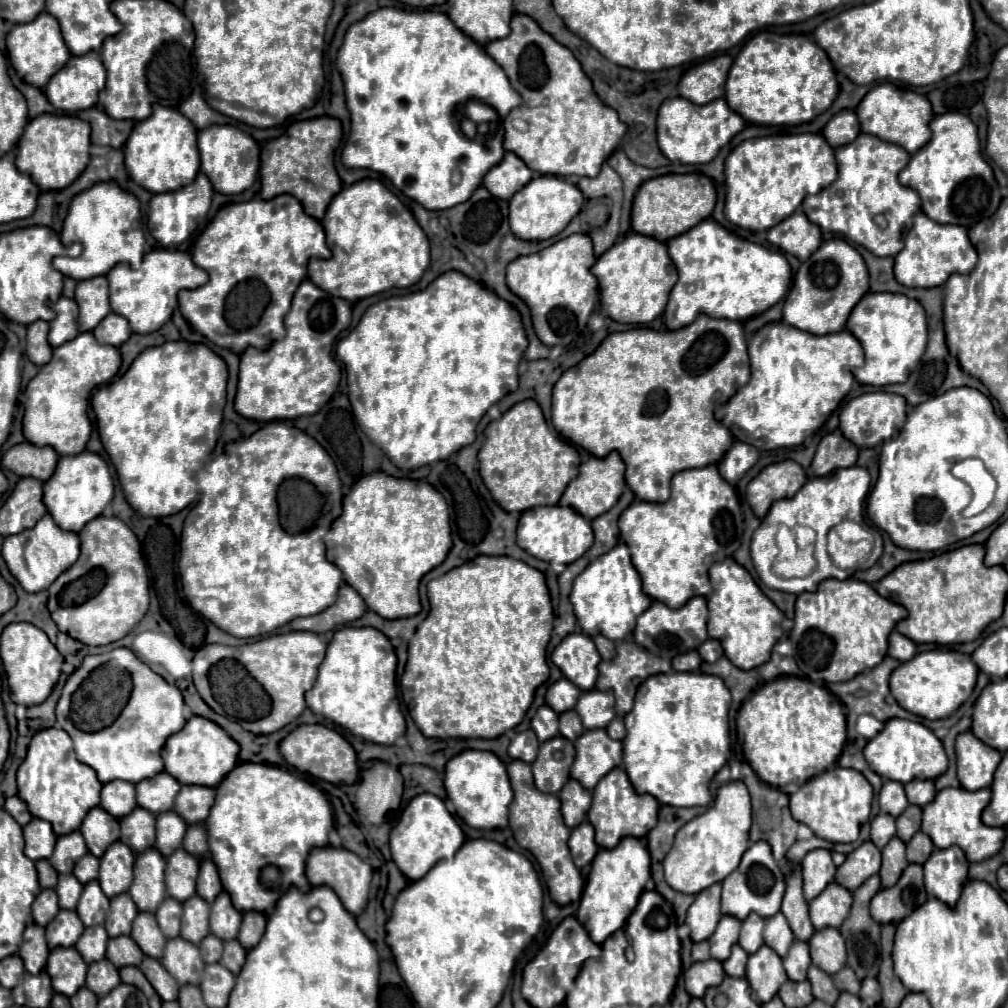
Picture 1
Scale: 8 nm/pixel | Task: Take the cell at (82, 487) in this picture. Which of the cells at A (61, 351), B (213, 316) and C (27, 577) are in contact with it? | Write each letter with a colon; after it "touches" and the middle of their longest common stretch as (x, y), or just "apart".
A: touches (73, 453)
B: apart
C: touches (59, 525)

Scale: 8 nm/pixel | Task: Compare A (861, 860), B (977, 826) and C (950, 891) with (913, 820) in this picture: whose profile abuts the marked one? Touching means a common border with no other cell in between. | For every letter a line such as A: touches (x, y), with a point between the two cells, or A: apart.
A: apart
B: touches (921, 818)
C: apart

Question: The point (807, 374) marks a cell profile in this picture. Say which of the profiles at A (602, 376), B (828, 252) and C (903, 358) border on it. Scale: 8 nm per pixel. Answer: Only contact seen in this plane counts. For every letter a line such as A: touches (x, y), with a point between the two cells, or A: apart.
A: touches (735, 393)
B: touches (809, 331)
C: touches (862, 349)

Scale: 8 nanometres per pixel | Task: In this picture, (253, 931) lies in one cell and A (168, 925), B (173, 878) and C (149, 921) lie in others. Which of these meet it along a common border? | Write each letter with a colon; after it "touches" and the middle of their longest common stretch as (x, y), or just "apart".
A: apart
B: apart
C: apart

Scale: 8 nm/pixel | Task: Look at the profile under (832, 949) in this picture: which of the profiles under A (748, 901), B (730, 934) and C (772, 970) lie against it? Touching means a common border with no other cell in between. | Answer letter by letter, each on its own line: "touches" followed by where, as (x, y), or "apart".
A: apart
B: apart
C: apart

